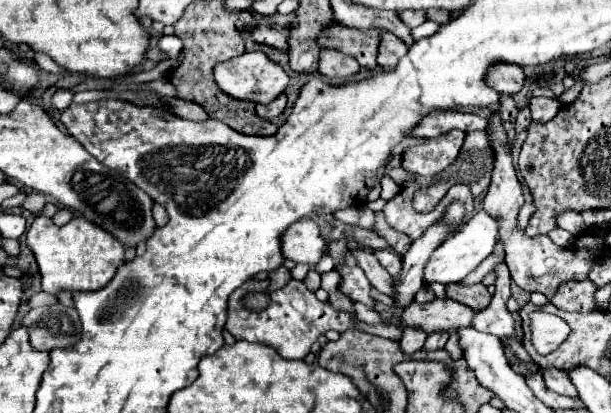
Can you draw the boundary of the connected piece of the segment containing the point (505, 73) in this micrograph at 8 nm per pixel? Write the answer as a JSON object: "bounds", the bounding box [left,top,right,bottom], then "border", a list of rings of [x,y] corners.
{"bounds":[487,63,525,95],"border":[[[497,63],[495,67],[491,67],[491,71],[487,71],[487,85],[495,87],[497,93],[515,95],[521,91],[523,83],[525,83],[523,67],[515,67],[509,63]]]}

